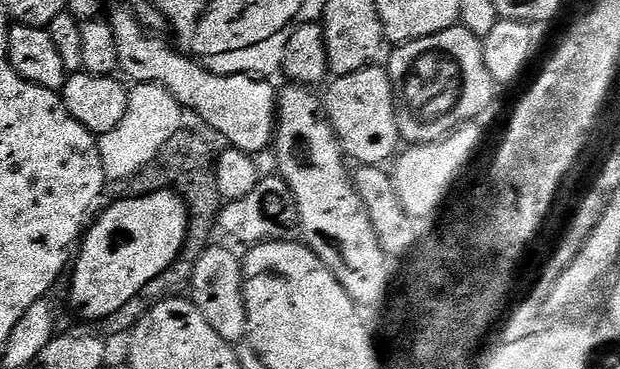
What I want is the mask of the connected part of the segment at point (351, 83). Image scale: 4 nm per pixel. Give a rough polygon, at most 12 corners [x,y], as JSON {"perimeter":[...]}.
{"perimeter":[[385,68],[334,77],[325,116],[343,153],[385,166],[399,152]]}

